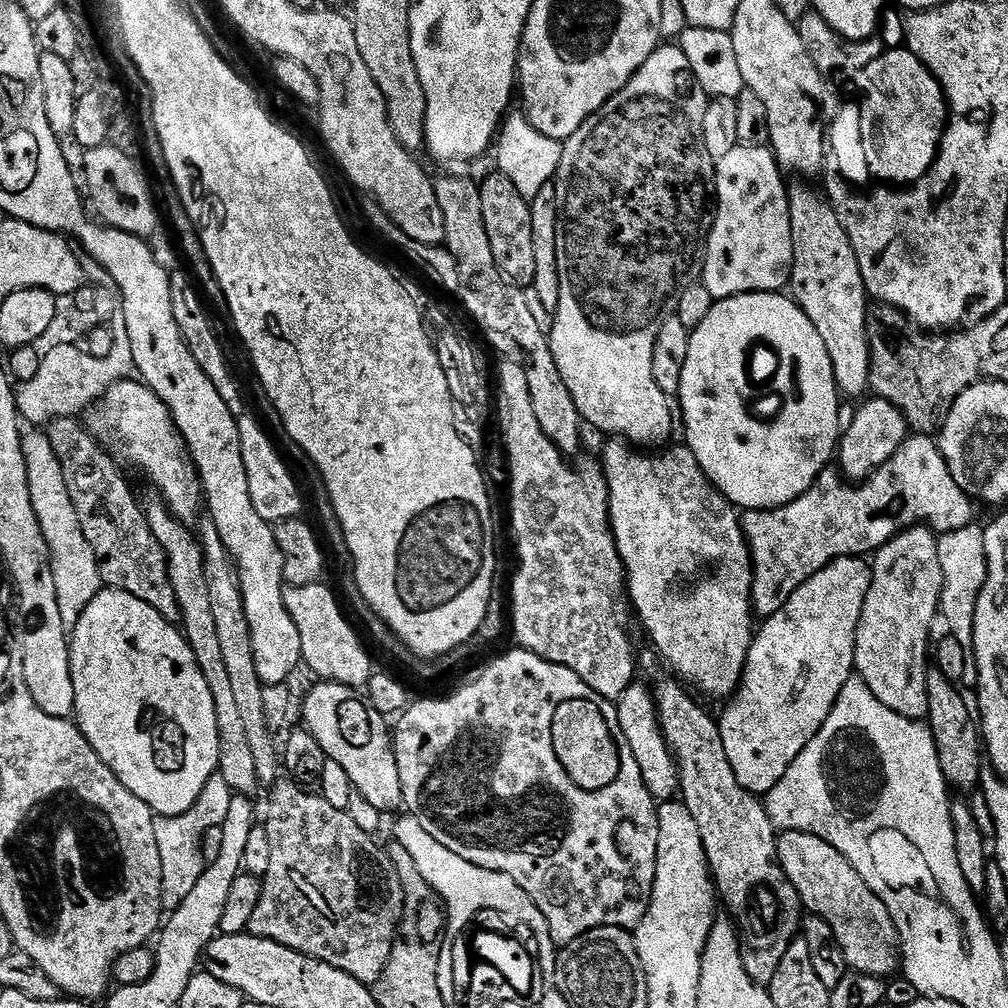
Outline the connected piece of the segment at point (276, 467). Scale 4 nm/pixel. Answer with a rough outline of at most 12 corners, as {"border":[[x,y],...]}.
{"border":[[254,417],[238,420],[250,502],[269,522],[299,517],[296,480]]}

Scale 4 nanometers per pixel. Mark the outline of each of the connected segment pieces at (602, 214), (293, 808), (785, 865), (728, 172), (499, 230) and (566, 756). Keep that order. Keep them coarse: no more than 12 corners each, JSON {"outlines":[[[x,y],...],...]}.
{"outlines":[[[658,46],[560,150],[558,374],[644,450],[710,103]],[[291,778],[264,800],[251,935],[371,986],[396,938],[382,848]],[[780,832],[776,859],[851,971],[897,971],[886,906],[830,842]],[[771,147],[715,164],[702,276],[717,301],[787,289],[788,188]],[[499,174],[479,181],[490,254],[509,284],[534,278],[529,201]],[[558,704],[551,742],[580,790],[615,781],[622,761],[599,708]]]}

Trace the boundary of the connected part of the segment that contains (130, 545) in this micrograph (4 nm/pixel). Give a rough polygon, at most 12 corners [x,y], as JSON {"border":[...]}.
{"border":[[75,417],[44,435],[101,585],[179,621],[129,484]]}

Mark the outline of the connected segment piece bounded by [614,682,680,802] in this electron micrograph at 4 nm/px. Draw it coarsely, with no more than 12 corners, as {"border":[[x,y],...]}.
{"border":[[633,682],[615,701],[631,763],[653,801],[680,774],[660,732],[653,693]]}

